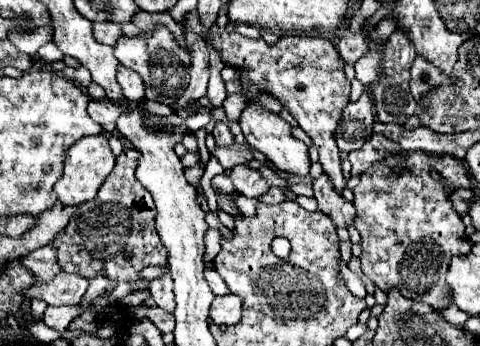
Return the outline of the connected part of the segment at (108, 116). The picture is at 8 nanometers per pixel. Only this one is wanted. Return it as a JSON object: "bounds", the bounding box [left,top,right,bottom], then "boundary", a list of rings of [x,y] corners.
{"bounds":[87,100,129,126],"boundary":[[[89,100],[87,112],[97,124],[103,126],[103,124],[115,122],[121,116],[121,112],[129,112],[129,108],[125,108],[121,104],[115,104],[111,100]]]}

